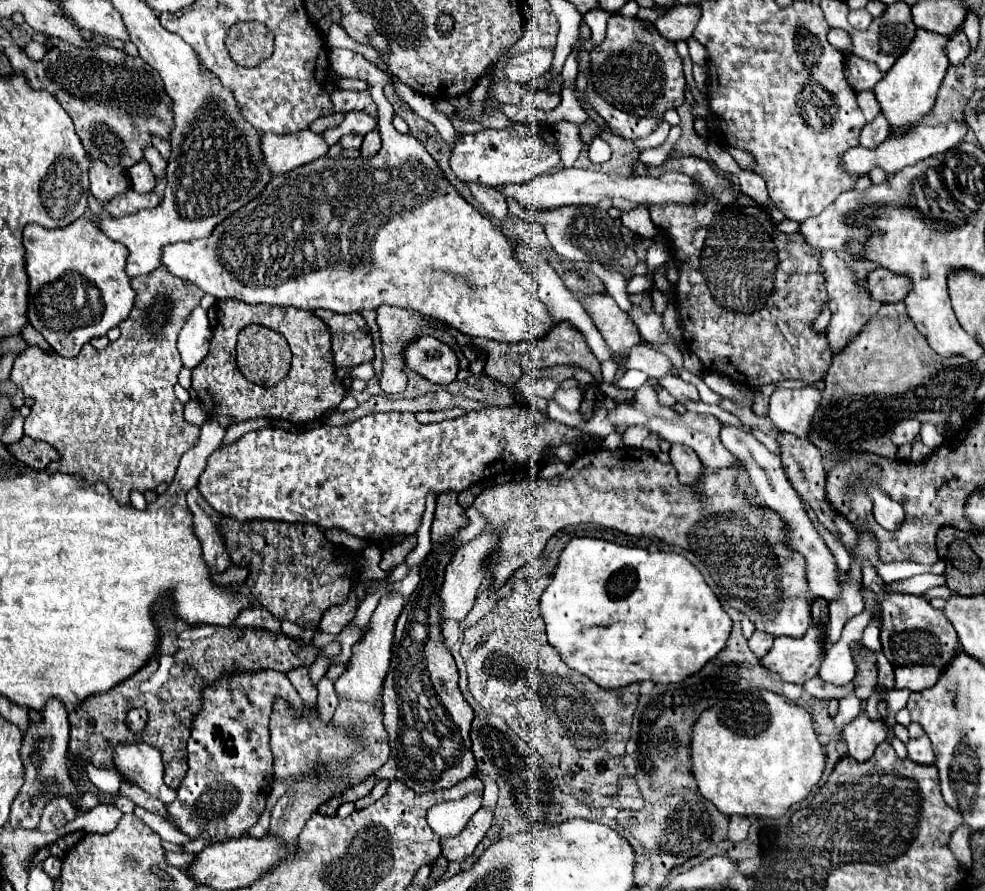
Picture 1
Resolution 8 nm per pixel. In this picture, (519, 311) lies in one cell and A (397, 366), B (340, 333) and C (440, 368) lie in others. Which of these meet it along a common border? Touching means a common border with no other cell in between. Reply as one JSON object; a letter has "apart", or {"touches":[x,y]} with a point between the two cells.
{"A":{"touches":[413,310]},"B":{"touches":[336,312]},"C":"apart"}

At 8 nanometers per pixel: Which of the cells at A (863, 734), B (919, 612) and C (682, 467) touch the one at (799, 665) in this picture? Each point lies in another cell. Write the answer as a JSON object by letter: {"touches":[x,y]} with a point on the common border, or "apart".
{"A":"apart","B":"apart","C":"apart"}

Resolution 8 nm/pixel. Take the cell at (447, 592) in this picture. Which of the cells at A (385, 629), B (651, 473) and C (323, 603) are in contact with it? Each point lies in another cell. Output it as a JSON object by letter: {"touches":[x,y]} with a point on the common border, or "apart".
{"A":"apart","B":{"touches":[491,551]},"C":"apart"}

